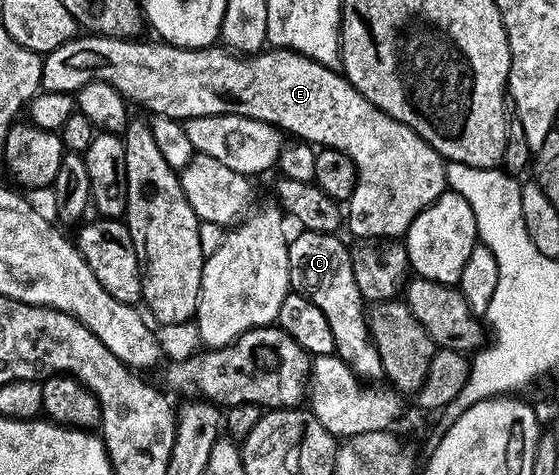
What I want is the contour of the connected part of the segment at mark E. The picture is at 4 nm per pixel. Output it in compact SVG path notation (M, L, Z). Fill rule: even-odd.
M78 35L55 47L55 51L44 54L41 62L41 89L47 93L71 93L76 94L77 90L82 89L87 83L94 79L106 81L108 85L113 85L115 91L119 91L130 102L138 101L145 109L150 109L150 114L159 117L170 117L176 121L184 122L190 117L206 117L207 115L219 115L220 113L238 113L251 119L266 121L269 125L275 125L286 134L294 133L294 138L308 143L314 147L324 147L326 149L338 149L343 155L347 155L354 169L357 170L357 182L353 188L353 194L349 196L347 202L347 229L354 233L357 239L401 239L405 232L411 227L415 215L419 215L432 201L440 199L442 193L446 192L447 182L445 180L445 166L447 164L444 157L440 157L437 152L428 145L411 127L391 119L379 107L372 105L363 94L354 87L338 70L329 69L321 65L318 61L313 61L305 57L302 53L296 53L290 49L279 49L276 47L266 48L264 51L252 55L242 55L228 48L210 47L208 49L184 49L178 45L168 44L160 39L145 41L146 39L126 39L123 37L103 37L100 35Z

